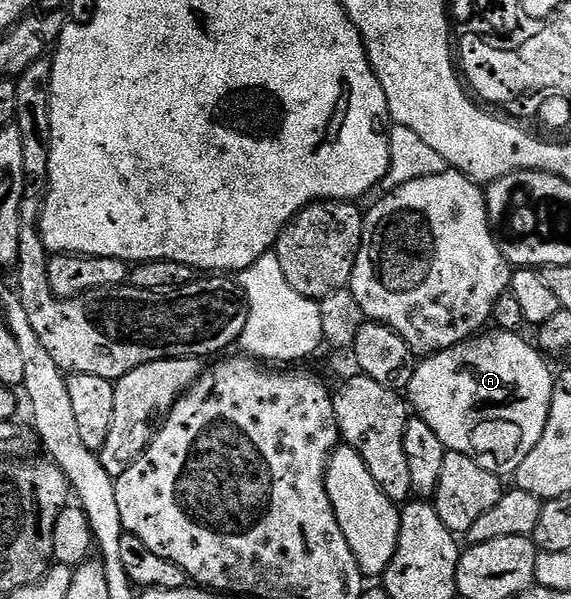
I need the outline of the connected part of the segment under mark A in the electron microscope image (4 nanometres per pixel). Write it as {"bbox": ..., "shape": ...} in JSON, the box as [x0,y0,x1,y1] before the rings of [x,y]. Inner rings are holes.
{"bbox":[409,332,553,479],"shape":[[[480,332],[440,353],[424,356],[416,364],[411,380],[409,405],[419,418],[437,431],[437,439],[441,439],[450,452],[474,457],[478,465],[485,467],[485,471],[496,473],[503,479],[506,473],[507,476],[513,475],[517,467],[525,463],[525,455],[537,447],[537,439],[541,439],[541,431],[545,431],[553,372],[543,362],[544,354],[532,342],[531,346],[523,335],[487,332]]]}

